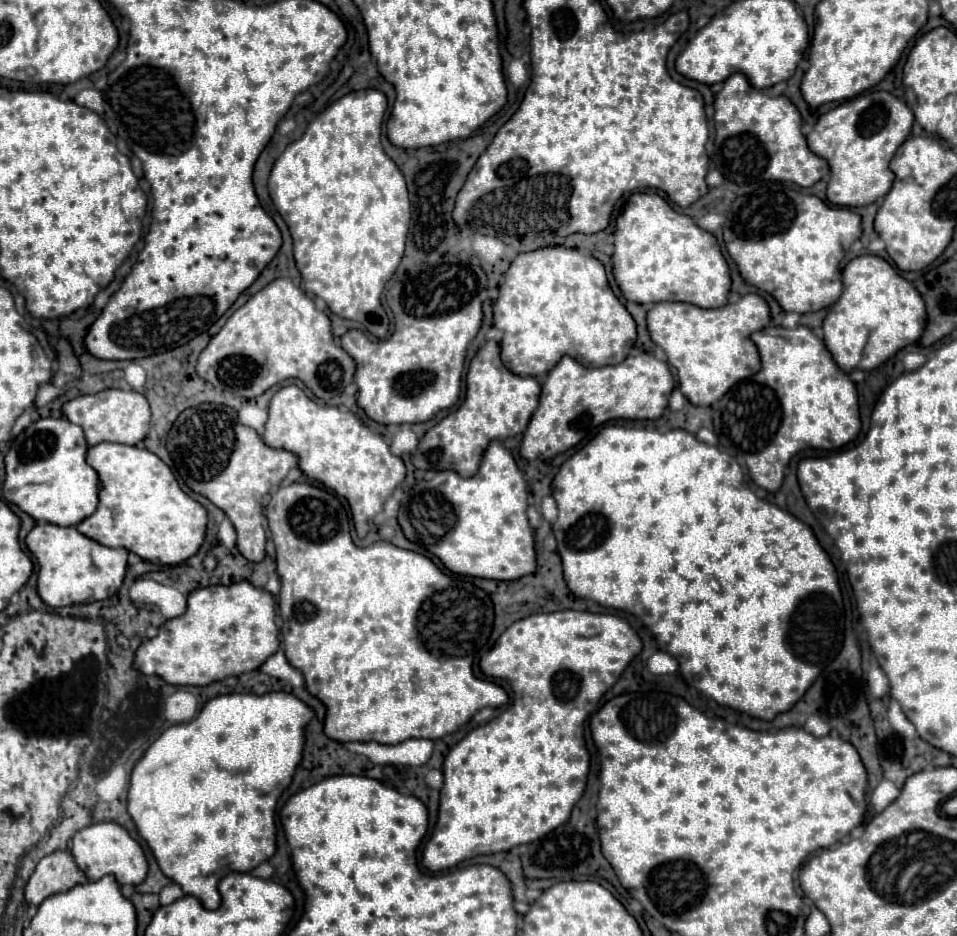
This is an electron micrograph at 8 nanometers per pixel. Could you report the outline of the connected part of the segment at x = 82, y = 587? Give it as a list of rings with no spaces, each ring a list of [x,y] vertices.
[[[40,522],[26,536],[28,550],[36,556],[40,564],[38,572],[38,594],[50,606],[70,606],[70,604],[88,604],[114,596],[128,568],[128,550],[126,548],[108,548],[92,538],[80,534],[74,526],[56,526]]]

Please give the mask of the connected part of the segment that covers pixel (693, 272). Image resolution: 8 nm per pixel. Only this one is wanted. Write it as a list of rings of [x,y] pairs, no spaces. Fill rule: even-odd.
[[[636,192],[626,200],[626,206],[616,220],[612,262],[614,262],[614,276],[620,284],[620,290],[632,302],[638,302],[638,304],[688,302],[700,308],[718,308],[728,302],[732,278],[730,278],[730,268],[726,258],[722,256],[718,240],[714,238],[714,234],[702,230],[690,216],[676,212],[658,194]]]

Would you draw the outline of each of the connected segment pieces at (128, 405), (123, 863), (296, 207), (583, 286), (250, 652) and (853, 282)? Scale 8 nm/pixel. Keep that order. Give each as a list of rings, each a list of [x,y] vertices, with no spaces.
[[[102,390],[94,396],[80,396],[64,404],[64,416],[82,426],[88,446],[96,446],[100,442],[118,442],[118,444],[138,444],[146,438],[150,426],[150,406],[148,400],[134,390]]]
[[[98,822],[82,828],[72,838],[72,854],[78,866],[86,872],[90,880],[98,880],[106,874],[114,874],[120,886],[140,884],[148,874],[148,862],[142,846],[128,834],[128,830],[116,822]]]
[[[374,88],[346,94],[312,120],[296,142],[286,146],[274,162],[268,180],[270,198],[290,228],[294,260],[306,282],[306,290],[322,298],[334,314],[360,322],[378,338],[386,338],[390,328],[380,296],[404,256],[410,226],[410,198],[404,174],[380,142],[386,106],[386,96]]]
[[[562,246],[516,256],[494,302],[494,326],[504,332],[504,364],[522,376],[546,374],[562,356],[574,356],[586,366],[618,364],[636,342],[636,322],[612,292],[604,264]]]
[[[236,582],[230,586],[206,586],[190,592],[188,596],[188,610],[164,622],[158,628],[158,636],[146,640],[138,652],[134,666],[152,676],[162,676],[168,684],[176,686],[208,686],[212,682],[220,682],[230,676],[240,676],[250,670],[256,670],[262,666],[266,658],[270,658],[278,648],[278,626],[274,622],[276,618],[276,600],[270,592],[264,588],[258,588],[250,582]]]
[[[864,254],[850,260],[842,272],[842,282],[844,282],[844,292],[840,300],[830,308],[828,316],[824,318],[822,330],[828,350],[832,352],[836,364],[844,372],[852,372],[856,368],[874,370],[904,346],[918,342],[926,326],[926,306],[922,306],[922,296],[918,294],[916,286],[904,280],[884,258],[874,254]]]

